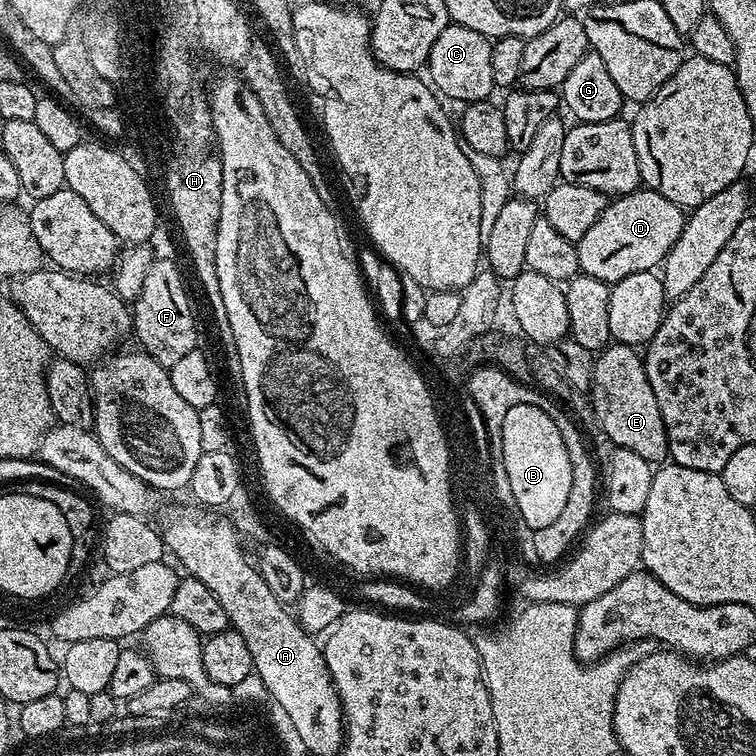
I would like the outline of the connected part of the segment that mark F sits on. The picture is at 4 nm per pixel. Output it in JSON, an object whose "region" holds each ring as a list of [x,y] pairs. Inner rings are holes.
{"region":[[[153,259],[142,290],[130,308],[132,332],[140,339],[139,347],[157,360],[164,368],[171,370],[190,350],[198,347],[196,341],[196,316],[192,313],[192,300],[184,285],[184,276],[172,260]]]}

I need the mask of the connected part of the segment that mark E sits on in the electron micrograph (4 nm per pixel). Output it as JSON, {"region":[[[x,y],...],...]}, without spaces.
{"region":[[[612,342],[595,357],[590,399],[606,434],[610,434],[617,448],[634,450],[638,458],[646,458],[653,466],[669,459],[662,410],[658,410],[654,390],[650,390],[650,382],[644,373],[644,361],[637,349]]]}

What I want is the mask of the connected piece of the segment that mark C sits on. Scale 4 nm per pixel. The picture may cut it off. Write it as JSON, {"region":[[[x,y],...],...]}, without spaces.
{"region":[[[450,22],[446,30],[438,34],[438,39],[428,55],[426,73],[428,72],[427,79],[431,87],[441,97],[449,96],[452,100],[461,100],[461,105],[464,106],[488,100],[496,88],[490,63],[491,49],[492,40],[489,37],[478,34],[478,30],[470,30],[470,26]]]}

